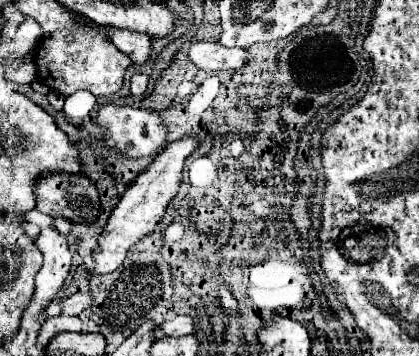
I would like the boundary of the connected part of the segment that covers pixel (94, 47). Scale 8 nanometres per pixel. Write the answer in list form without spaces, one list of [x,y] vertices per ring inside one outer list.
[[[77,30],[53,32],[43,38],[35,52],[35,64],[39,70],[39,80],[63,96],[69,96],[77,90],[89,90],[95,96],[109,96],[121,88],[123,74],[131,60],[119,52],[101,32]]]

